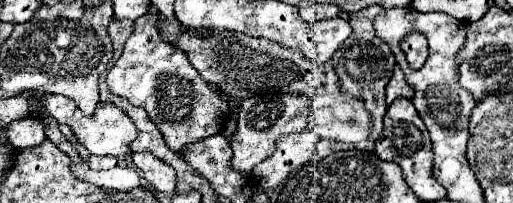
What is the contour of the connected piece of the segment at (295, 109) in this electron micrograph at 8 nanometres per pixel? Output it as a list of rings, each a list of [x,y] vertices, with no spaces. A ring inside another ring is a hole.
[[[267,94],[243,100],[241,110],[237,114],[237,130],[229,140],[233,150],[231,168],[241,172],[243,176],[249,176],[253,168],[271,154],[275,140],[281,134],[303,132],[307,128],[309,106],[311,104],[307,104],[307,96],[287,96],[287,94],[275,94],[275,96]]]

